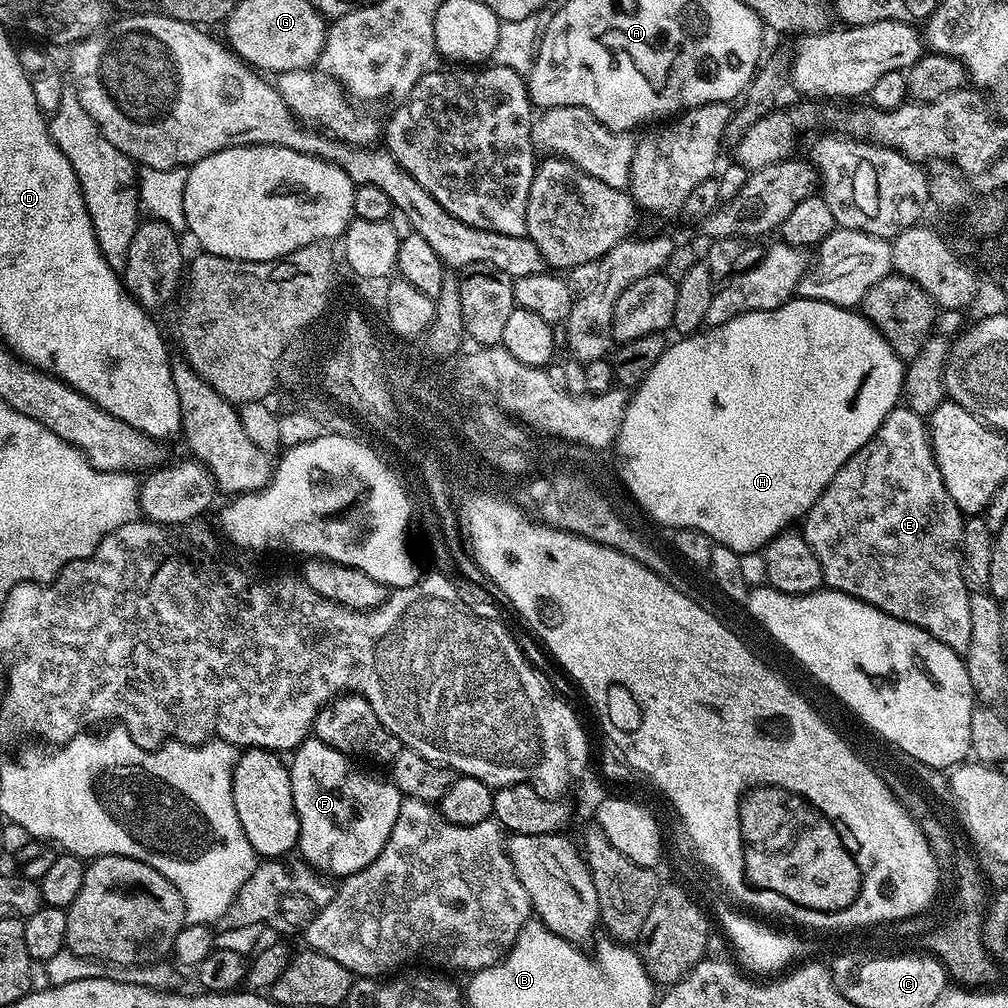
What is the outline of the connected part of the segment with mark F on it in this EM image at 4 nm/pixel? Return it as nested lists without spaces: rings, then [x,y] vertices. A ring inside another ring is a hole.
[[[309,738],[295,749],[290,760],[292,773],[292,806],[295,815],[300,817],[300,842],[303,863],[309,864],[317,872],[328,878],[343,878],[360,872],[386,846],[390,838],[390,830],[394,830],[394,822],[398,818],[402,799],[391,779],[379,780],[376,776],[367,776],[349,757],[343,756],[338,750],[326,746],[315,738]]]

